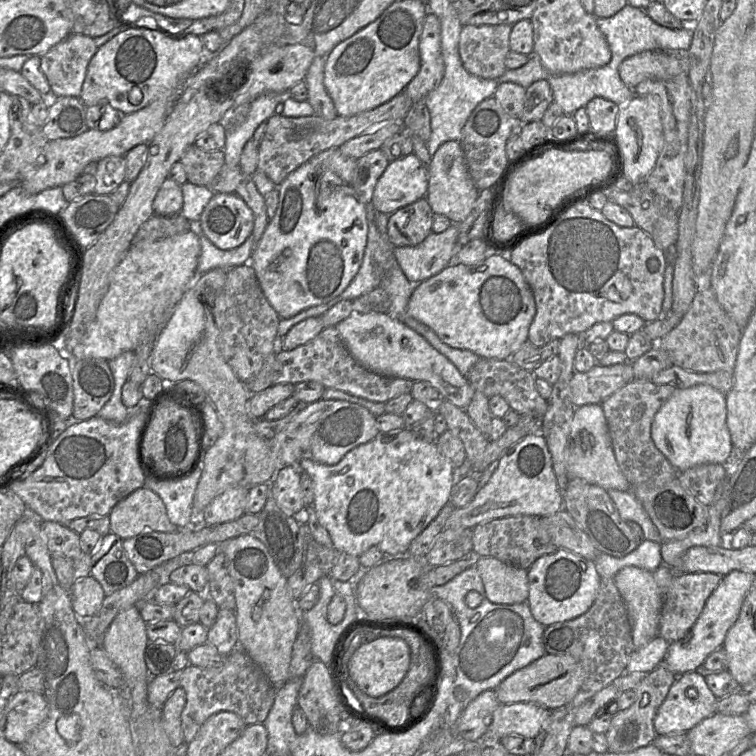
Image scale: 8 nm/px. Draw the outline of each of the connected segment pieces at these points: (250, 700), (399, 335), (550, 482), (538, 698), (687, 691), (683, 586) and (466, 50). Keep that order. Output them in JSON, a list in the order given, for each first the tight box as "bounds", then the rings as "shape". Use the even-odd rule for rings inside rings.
[{"bounds":[180,647,275,744],"shape":[[[237,647],[225,658],[221,666],[199,668],[188,665],[180,673],[180,687],[186,693],[186,703],[181,714],[183,742],[189,744],[202,724],[218,712],[232,712],[246,725],[262,724],[273,705],[275,687],[263,670]]]},{"bounds":[335,313,476,410],"shape":[[[352,313],[335,327],[351,356],[367,370],[385,377],[426,381],[439,391],[442,399],[457,407],[465,410],[470,404],[476,390],[467,378],[398,318],[386,313]]]},{"bounds":[444,432,564,529],"shape":[[[534,432],[526,435],[503,454],[472,501],[462,508],[455,508],[444,529],[473,528],[482,522],[509,516],[545,517],[564,509],[563,506],[563,492],[557,483],[546,440],[540,432]]]},{"bounds":[495,654,584,710],"shape":[[[545,654],[528,666],[506,677],[495,690],[500,704],[534,703],[549,710],[569,704],[584,682],[584,670],[571,656]]]},{"bounds":[654,672,717,735],"shape":[[[689,672],[678,677],[654,718],[654,729],[657,735],[687,733],[702,720],[716,713],[717,701],[701,672]]]},{"bounds":[658,572,722,644],"shape":[[[675,572],[670,587],[663,595],[658,636],[665,639],[669,644],[684,638],[697,621],[707,599],[720,584],[722,578],[722,576],[712,572]]]},{"bounds":[459,25,513,80],"shape":[[[466,25],[462,27],[459,55],[467,72],[484,79],[497,80],[507,70],[505,59],[510,51],[509,37],[513,25]]]}]

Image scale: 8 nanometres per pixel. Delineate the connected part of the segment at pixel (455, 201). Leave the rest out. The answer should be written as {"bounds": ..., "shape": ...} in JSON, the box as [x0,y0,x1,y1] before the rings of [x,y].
{"bounds":[425,141,479,224],"shape":[[[459,141],[443,143],[432,155],[427,167],[428,190],[425,196],[434,214],[446,216],[453,224],[463,222],[472,211],[479,190],[468,172],[464,153]]]}

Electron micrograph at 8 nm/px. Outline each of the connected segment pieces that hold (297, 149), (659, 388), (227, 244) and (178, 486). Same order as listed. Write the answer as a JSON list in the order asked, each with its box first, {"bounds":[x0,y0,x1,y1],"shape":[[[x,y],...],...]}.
[{"bounds":[257,90,413,186],"shape":[[[403,90],[390,101],[352,117],[337,116],[332,120],[326,120],[315,115],[305,117],[272,115],[267,120],[266,131],[258,144],[257,169],[279,186],[290,173],[314,155],[331,148],[339,148],[345,142],[364,134],[369,129],[394,120],[403,120],[412,104],[413,101]]]},{"bounds":[602,379,679,487],"shape":[[[634,379],[602,402],[616,461],[631,487],[640,483],[665,485],[678,476],[679,471],[657,449],[651,437],[654,417],[675,389],[670,384]]]},{"bounds":[199,193,254,250],"shape":[[[215,193],[203,209],[199,222],[205,236],[217,248],[230,250],[251,235],[254,214],[241,197]]]},{"bounds":[141,461,203,529],"shape":[[[203,461],[196,464],[192,471],[183,476],[164,477],[141,468],[145,475],[144,486],[162,499],[167,516],[179,529],[194,521],[193,496],[201,477]]]}]

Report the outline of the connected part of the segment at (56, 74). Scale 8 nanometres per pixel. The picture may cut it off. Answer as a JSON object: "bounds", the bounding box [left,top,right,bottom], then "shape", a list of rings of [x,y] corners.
{"bounds":[31,32,96,98],"shape":[[[72,32],[44,54],[31,56],[40,56],[53,98],[80,97],[88,63],[96,50],[93,38]]]}

